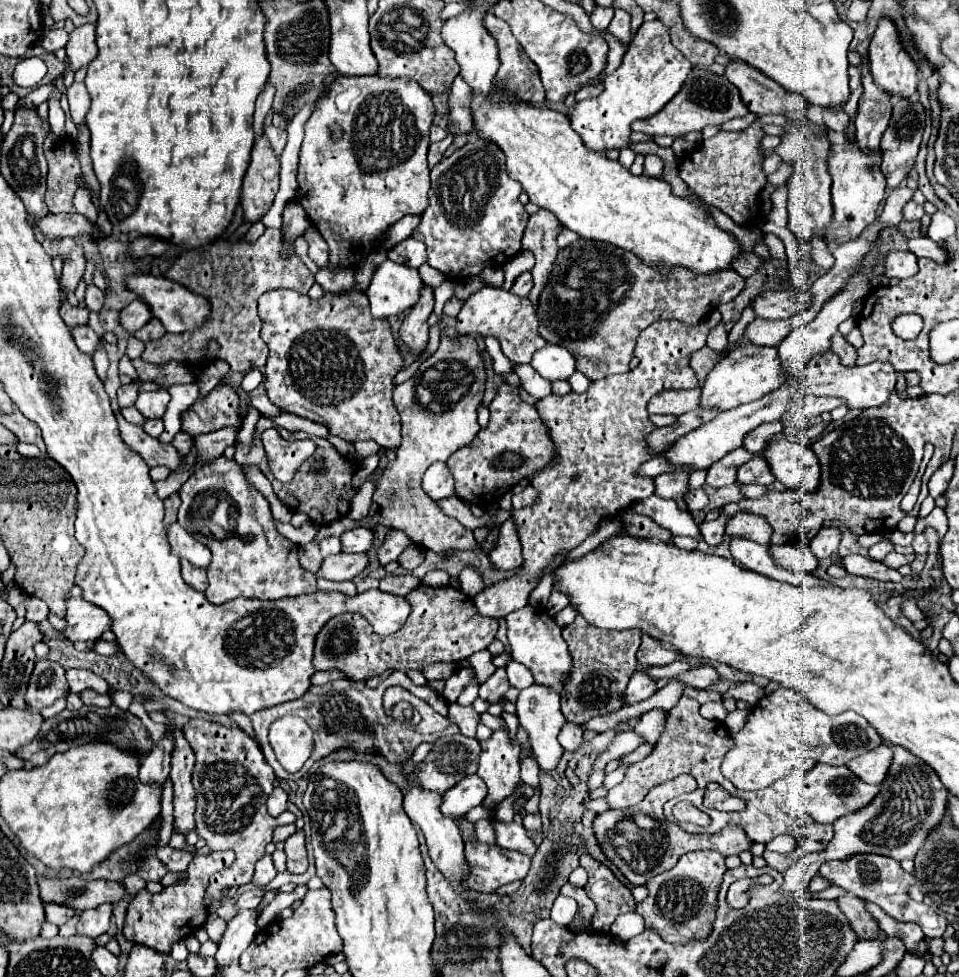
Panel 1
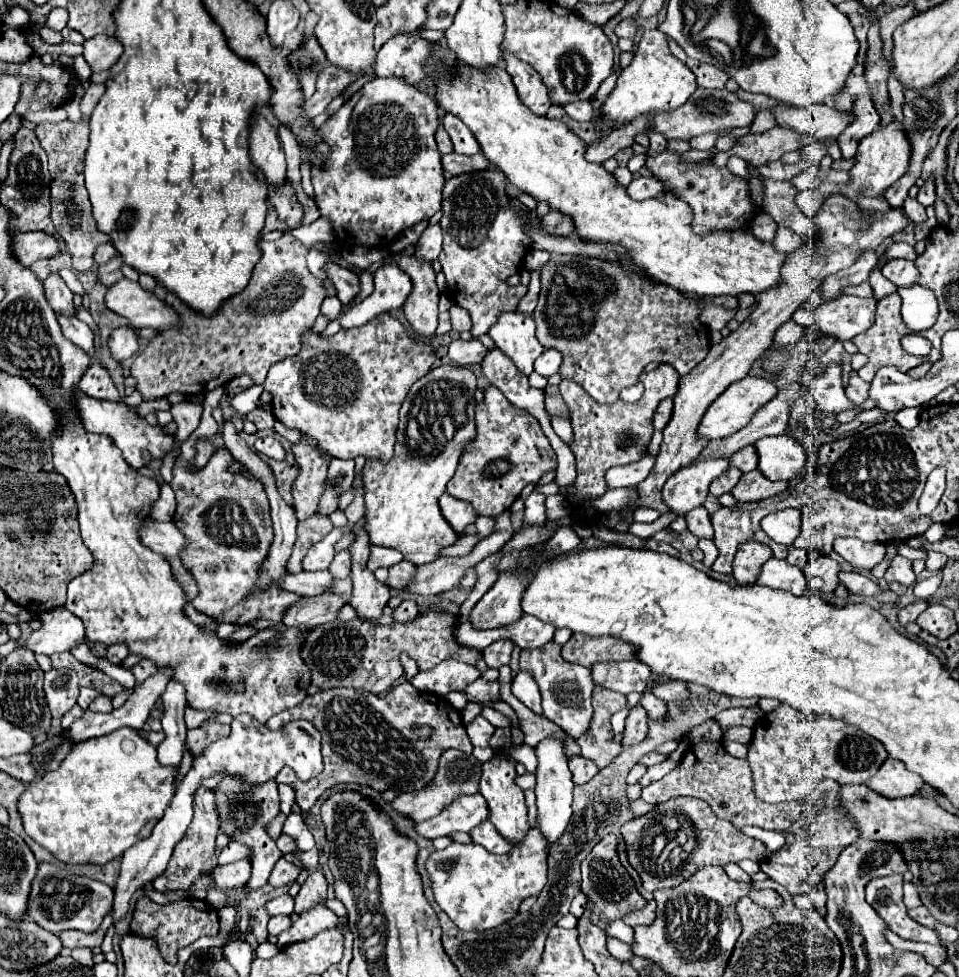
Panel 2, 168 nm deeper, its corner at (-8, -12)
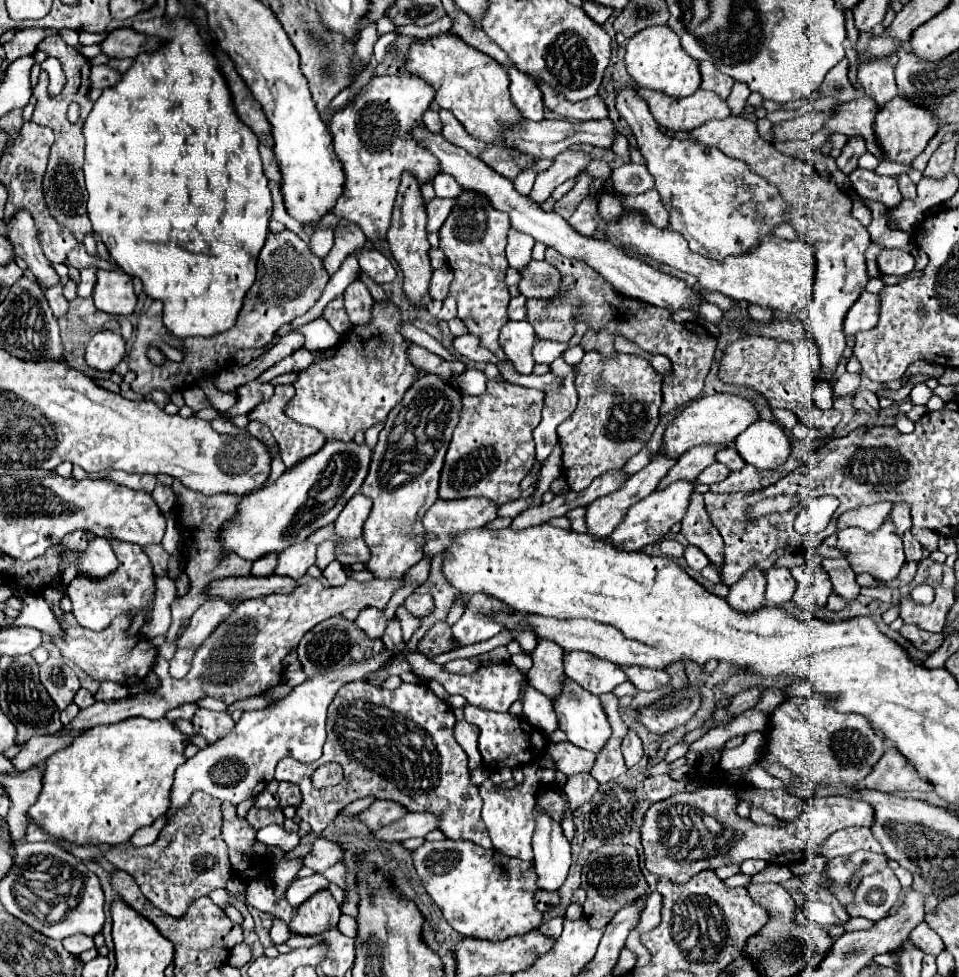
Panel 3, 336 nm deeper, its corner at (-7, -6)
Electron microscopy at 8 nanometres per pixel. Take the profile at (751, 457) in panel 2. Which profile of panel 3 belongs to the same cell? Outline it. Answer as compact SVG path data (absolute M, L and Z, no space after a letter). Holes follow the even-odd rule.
M722 448L716 452L716 460L726 464L730 470L740 470L744 466L744 460L738 456L738 452L734 452L734 448Z

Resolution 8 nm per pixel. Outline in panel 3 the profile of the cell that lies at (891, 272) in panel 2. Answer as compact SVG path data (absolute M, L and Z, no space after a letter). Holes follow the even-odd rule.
M884 248L878 258L876 258L876 264L878 264L878 270L882 274L894 274L898 278L902 276L908 276L914 268L914 258L906 252L906 250L900 250L900 248Z

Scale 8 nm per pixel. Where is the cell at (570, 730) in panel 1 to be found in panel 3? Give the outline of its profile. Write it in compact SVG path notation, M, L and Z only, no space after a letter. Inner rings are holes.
M574 774L574 776L568 776L564 792L568 796L570 812L576 812L582 804L590 802L596 790L598 790L598 782L594 780L592 774Z

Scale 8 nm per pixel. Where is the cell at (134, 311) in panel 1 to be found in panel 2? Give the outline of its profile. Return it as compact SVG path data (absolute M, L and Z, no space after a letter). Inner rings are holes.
M121 326L121 328L113 330L113 334L109 338L109 350L111 350L113 358L119 360L119 362L133 356L139 350L137 330L131 328L131 326Z

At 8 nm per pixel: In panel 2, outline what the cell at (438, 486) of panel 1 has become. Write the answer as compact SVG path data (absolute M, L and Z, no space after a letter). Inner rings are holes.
M447 492L439 498L439 506L441 506L443 516L447 518L447 522L451 522L451 526L455 528L457 534L463 534L463 528L467 524L473 524L475 518L477 518L477 514L475 514L475 510L469 502L453 498Z

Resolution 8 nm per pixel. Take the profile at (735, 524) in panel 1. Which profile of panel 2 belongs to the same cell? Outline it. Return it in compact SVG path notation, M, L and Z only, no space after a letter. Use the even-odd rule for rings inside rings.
M755 540L739 546L733 560L733 574L737 584L753 584L763 562L767 562L771 556L773 556L773 550L767 544L761 544Z

